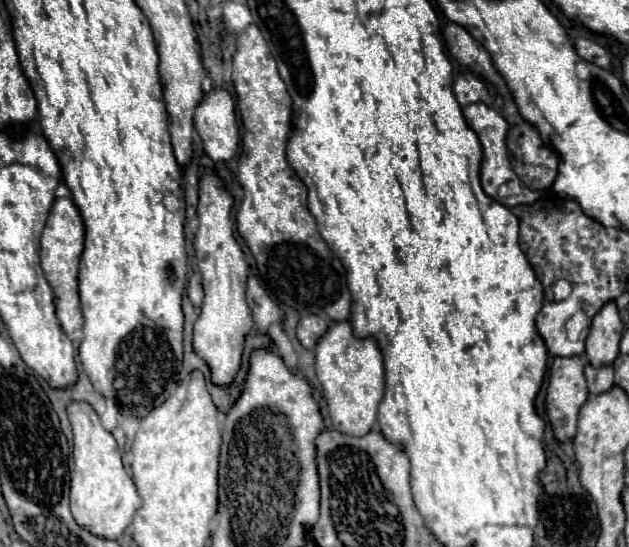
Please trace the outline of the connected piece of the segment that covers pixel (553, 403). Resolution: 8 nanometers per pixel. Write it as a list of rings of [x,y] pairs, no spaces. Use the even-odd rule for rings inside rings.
[[[581,355],[555,357],[553,363],[551,363],[551,375],[549,375],[549,385],[547,385],[547,415],[549,415],[549,421],[551,421],[553,433],[559,441],[567,441],[567,439],[575,437],[579,409],[589,399],[583,369],[585,369],[585,361],[583,361]]]

